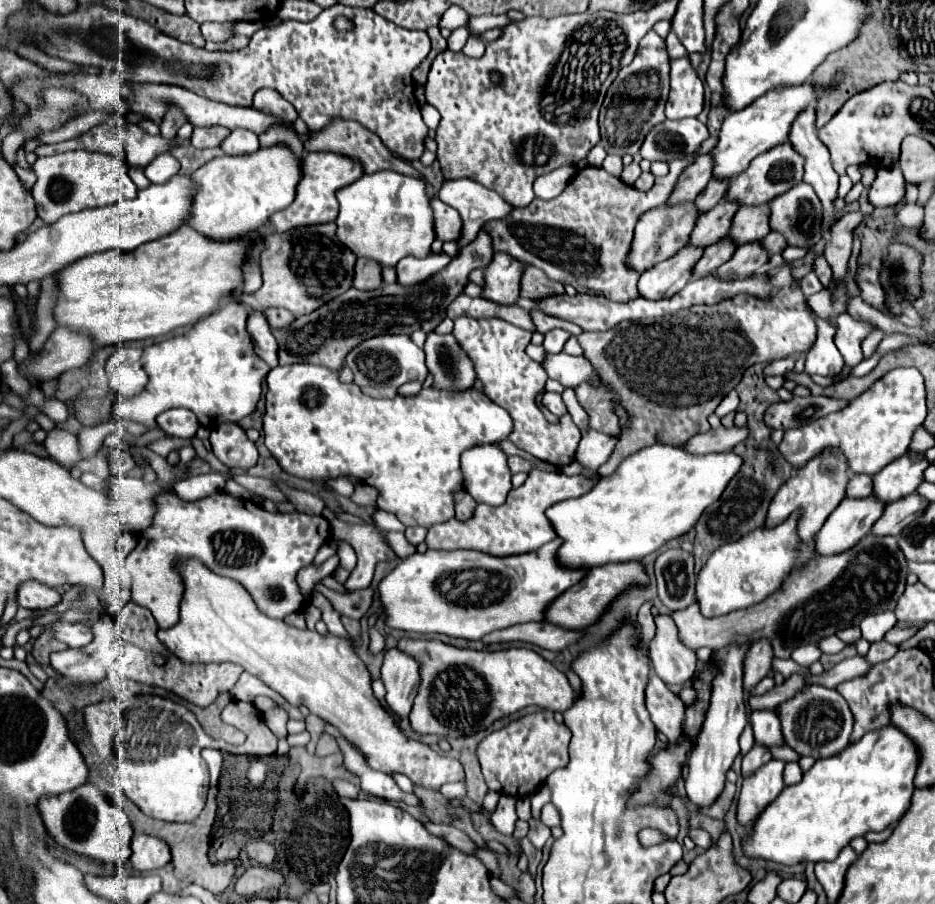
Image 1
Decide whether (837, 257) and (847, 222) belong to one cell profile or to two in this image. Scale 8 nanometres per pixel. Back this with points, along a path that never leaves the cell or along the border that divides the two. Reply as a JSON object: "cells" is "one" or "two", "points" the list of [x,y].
{"cells":"one","points":[[843,252],[845,241]]}

